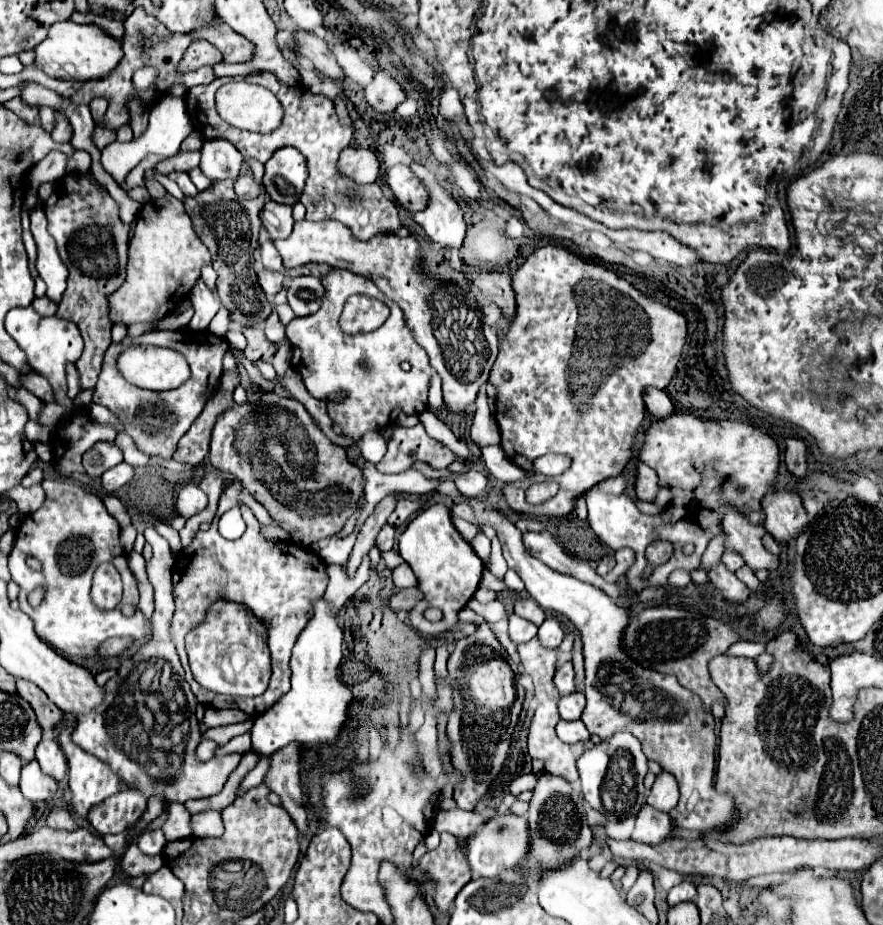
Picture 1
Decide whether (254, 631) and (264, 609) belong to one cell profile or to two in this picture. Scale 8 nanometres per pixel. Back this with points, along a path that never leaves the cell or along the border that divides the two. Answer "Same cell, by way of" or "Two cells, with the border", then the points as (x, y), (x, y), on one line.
Two cells, with the border (226, 599), (232, 602), (244, 603), (244, 606), (248, 606), (252, 614), (263, 620), (268, 633), (267, 643), (271, 652), (272, 667)

